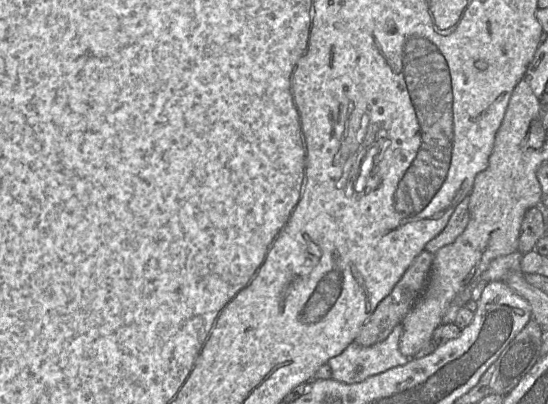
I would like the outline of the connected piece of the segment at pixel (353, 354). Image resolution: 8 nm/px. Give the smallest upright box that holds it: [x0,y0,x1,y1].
[328,324,415,383]

